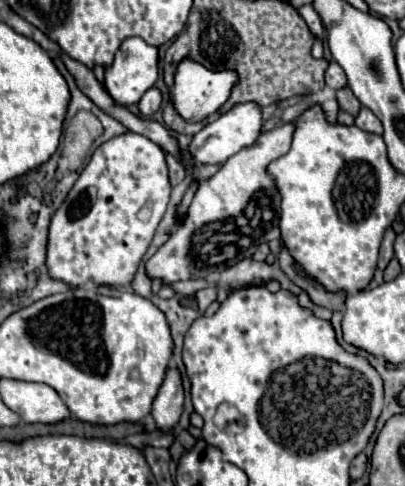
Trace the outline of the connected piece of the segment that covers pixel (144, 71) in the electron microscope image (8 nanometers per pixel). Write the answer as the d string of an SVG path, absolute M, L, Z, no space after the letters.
M126 38L122 46L116 52L116 58L112 66L106 66L104 70L104 86L108 94L120 104L120 106L132 106L140 102L144 92L154 86L158 78L158 48L146 44L142 38Z

